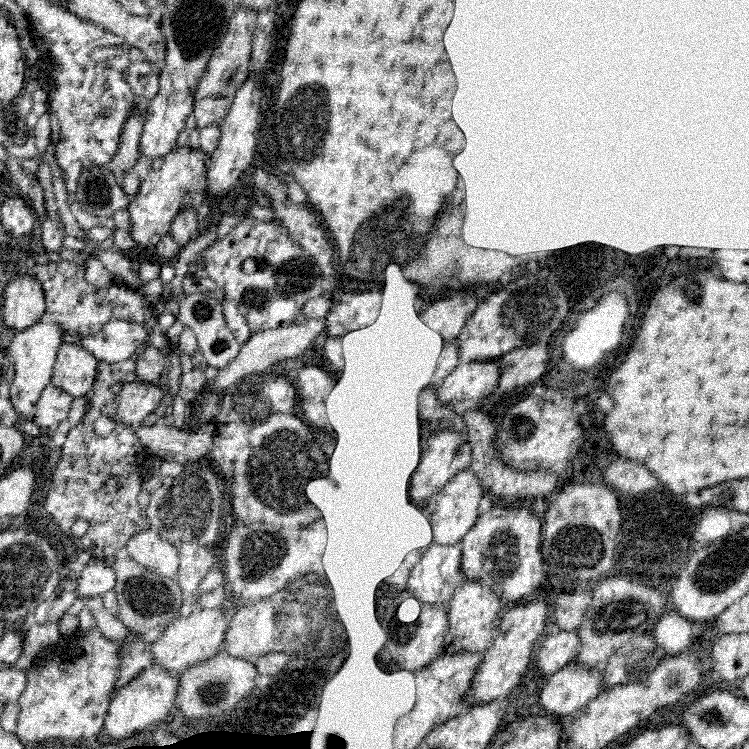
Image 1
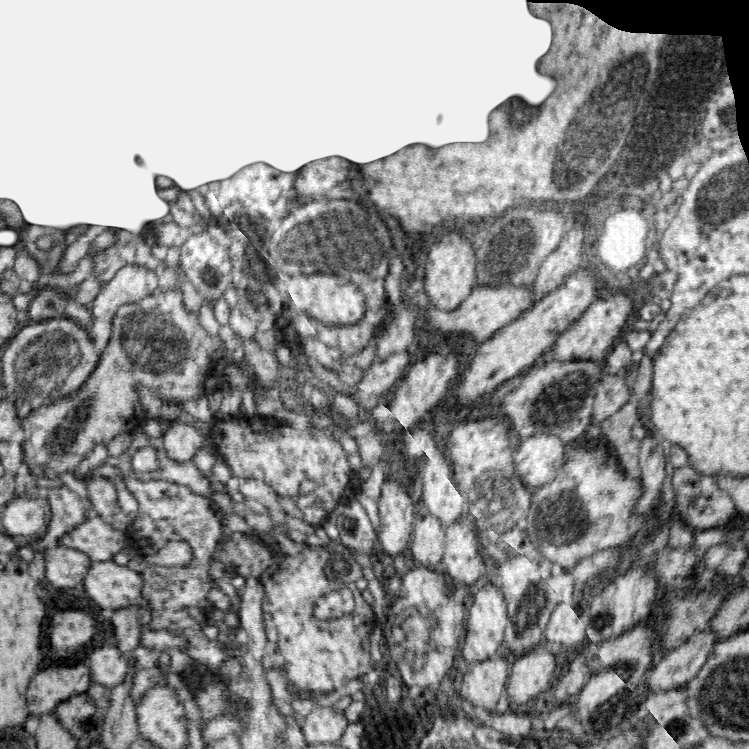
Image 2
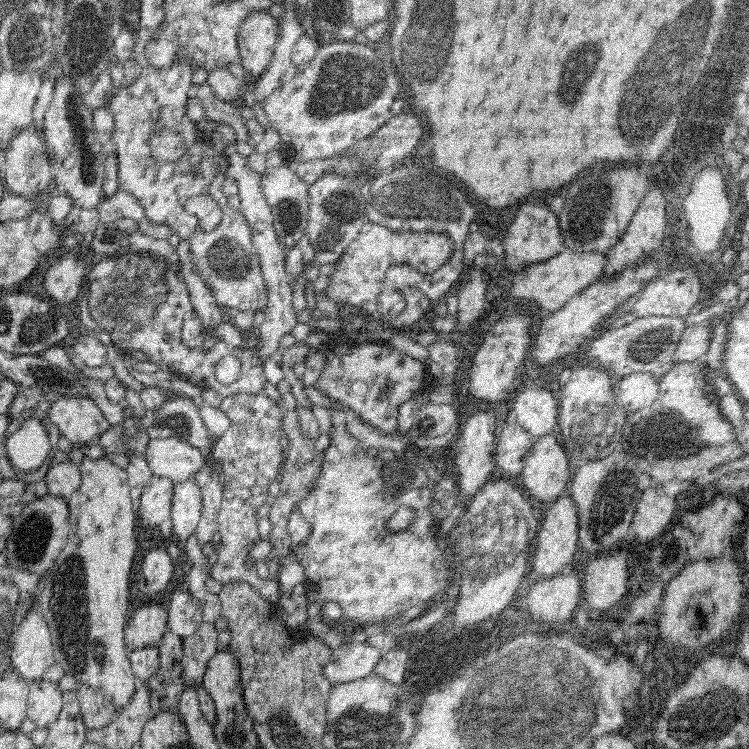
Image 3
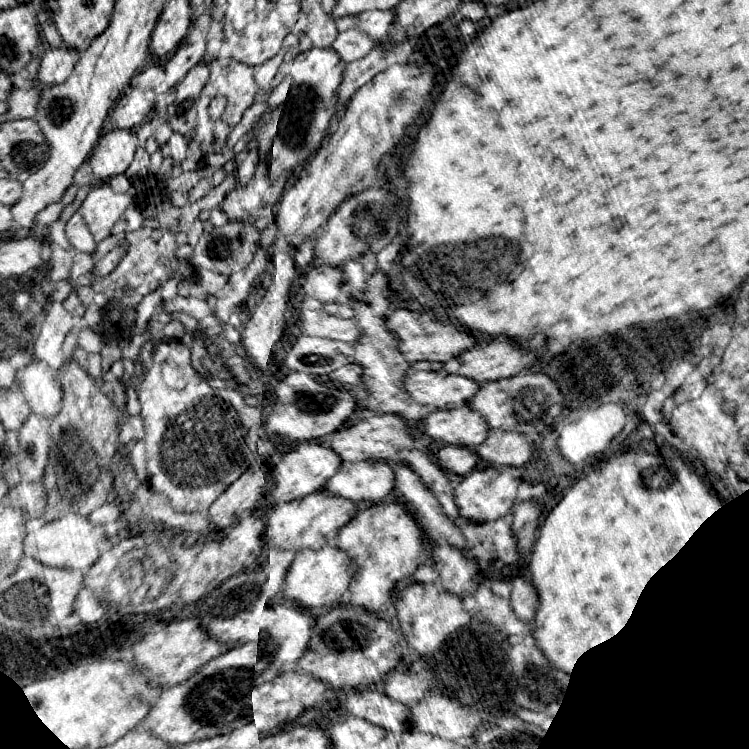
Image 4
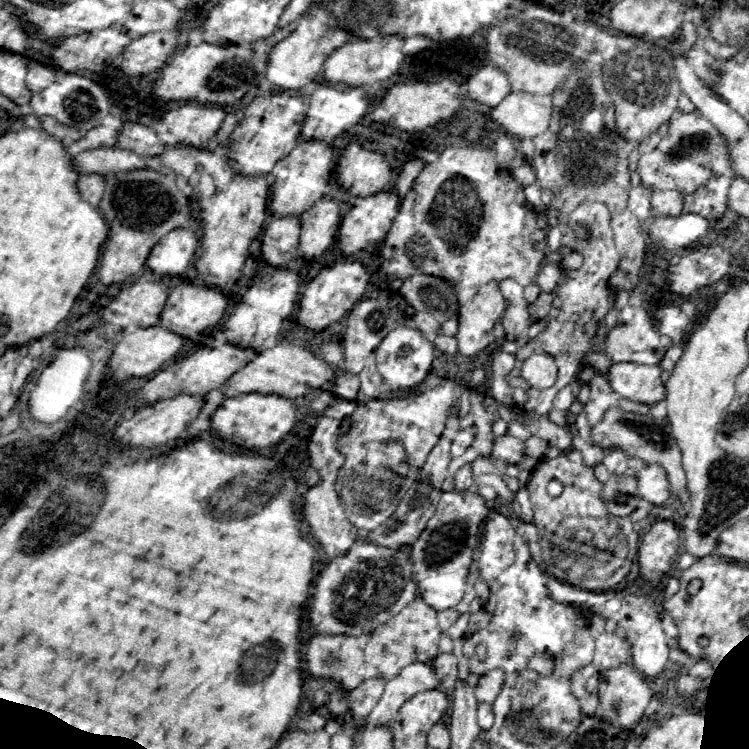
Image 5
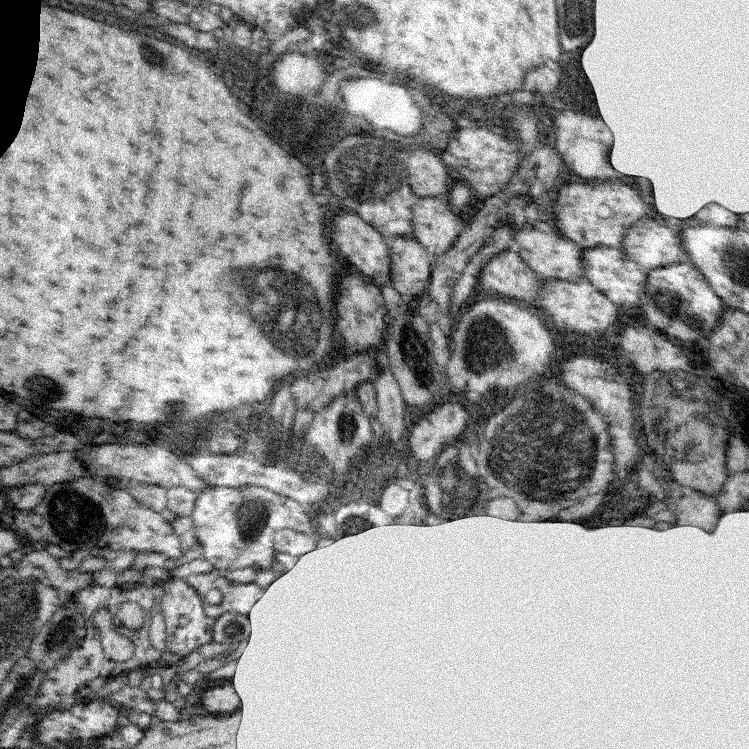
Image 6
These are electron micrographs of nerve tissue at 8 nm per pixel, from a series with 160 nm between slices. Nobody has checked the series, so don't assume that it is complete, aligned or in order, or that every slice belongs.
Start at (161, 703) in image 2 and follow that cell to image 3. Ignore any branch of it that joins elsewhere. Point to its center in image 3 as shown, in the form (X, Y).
(234, 732)

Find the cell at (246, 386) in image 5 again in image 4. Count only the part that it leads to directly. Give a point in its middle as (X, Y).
(319, 324)

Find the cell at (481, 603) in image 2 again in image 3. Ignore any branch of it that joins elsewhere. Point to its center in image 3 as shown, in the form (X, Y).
(558, 539)

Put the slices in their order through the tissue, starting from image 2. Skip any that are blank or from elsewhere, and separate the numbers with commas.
2, 3, 5, 4, 6, 1

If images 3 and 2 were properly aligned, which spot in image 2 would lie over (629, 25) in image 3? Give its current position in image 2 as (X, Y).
(561, 95)

